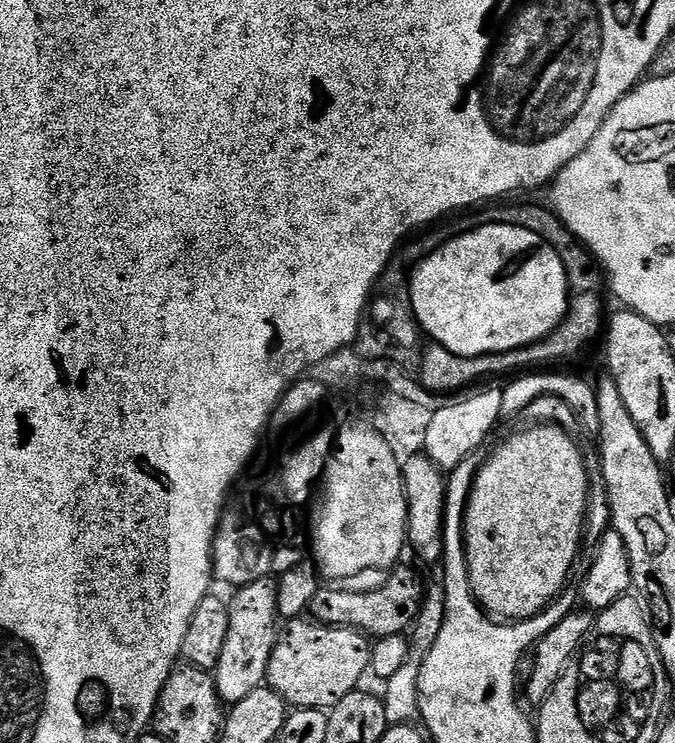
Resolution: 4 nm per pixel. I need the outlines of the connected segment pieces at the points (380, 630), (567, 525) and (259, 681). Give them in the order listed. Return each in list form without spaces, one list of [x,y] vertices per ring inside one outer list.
[[[397,566],[387,573],[384,588],[372,588],[369,592],[351,592],[348,586],[324,586],[312,599],[311,615],[321,624],[351,626],[372,638],[399,636],[413,627],[420,613],[425,585],[420,584],[412,568]]]
[[[536,424],[529,432],[520,432],[512,436],[485,464],[479,465],[476,481],[472,484],[472,493],[468,499],[468,509],[464,512],[464,549],[468,563],[468,581],[472,587],[471,595],[487,612],[504,616],[510,622],[531,620],[539,617],[544,607],[559,594],[576,564],[576,555],[580,552],[580,539],[584,536],[584,515],[588,512],[588,468],[584,465],[584,456],[578,445],[572,441],[571,431],[559,428],[556,424]]]
[[[255,580],[235,589],[227,601],[230,626],[226,630],[226,642],[214,669],[216,689],[221,701],[231,706],[242,702],[246,694],[254,694],[268,679],[270,654],[278,635],[278,613],[276,610],[277,589],[271,588],[268,580]]]

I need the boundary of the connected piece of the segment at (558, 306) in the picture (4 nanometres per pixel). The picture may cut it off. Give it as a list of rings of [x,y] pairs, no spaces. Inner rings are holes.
[[[500,223],[482,225],[472,232],[462,233],[461,236],[450,238],[437,252],[431,252],[431,254],[419,261],[415,265],[414,271],[410,276],[410,307],[412,315],[415,316],[416,323],[420,325],[425,333],[432,332],[432,340],[437,345],[456,355],[494,355],[499,352],[526,348],[531,346],[531,344],[539,344],[540,341],[549,339],[563,325],[566,317],[569,315],[568,298],[570,299],[570,291],[562,258],[556,253],[554,246],[548,245],[541,236],[518,226]]]

